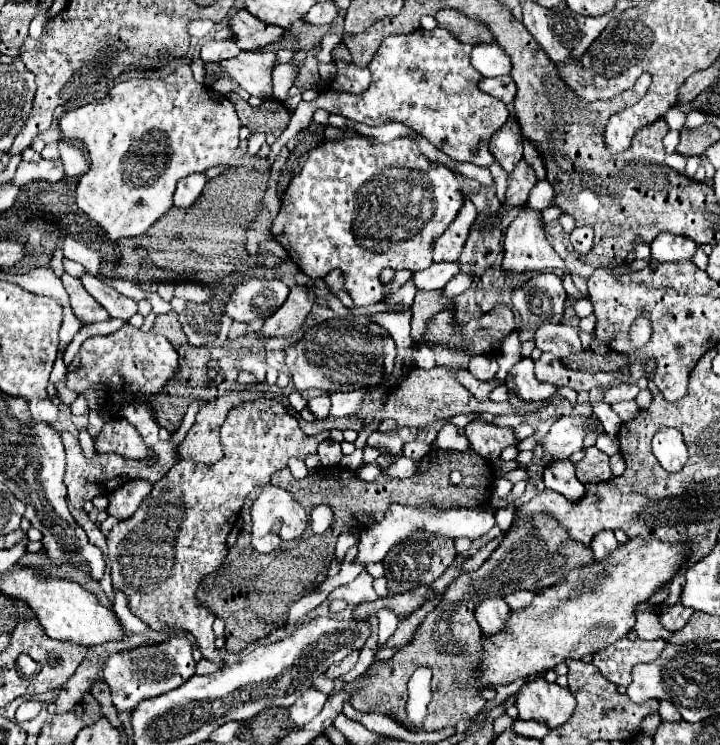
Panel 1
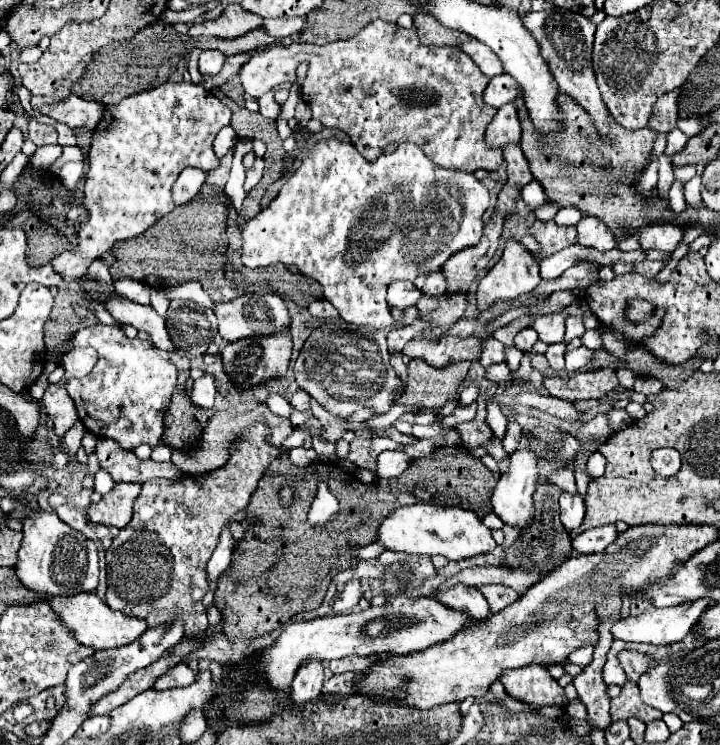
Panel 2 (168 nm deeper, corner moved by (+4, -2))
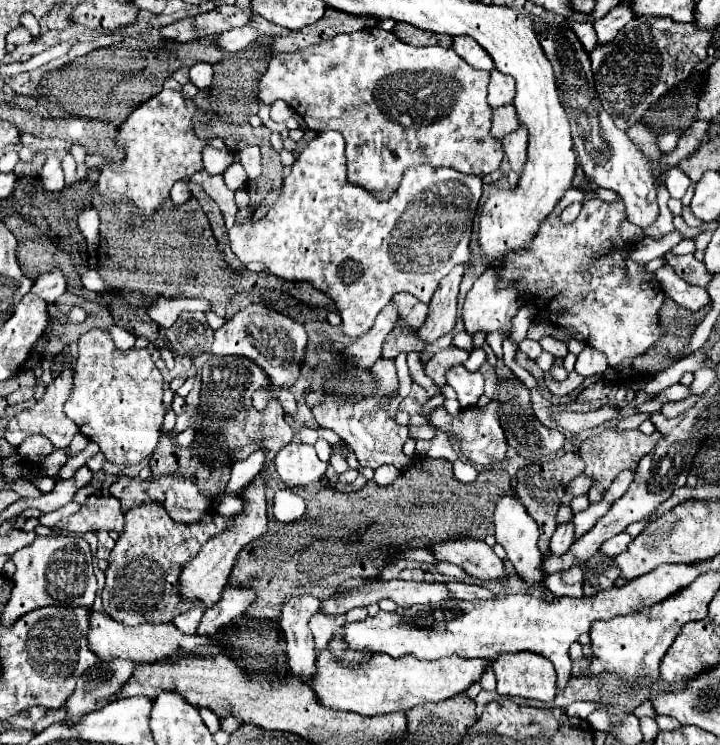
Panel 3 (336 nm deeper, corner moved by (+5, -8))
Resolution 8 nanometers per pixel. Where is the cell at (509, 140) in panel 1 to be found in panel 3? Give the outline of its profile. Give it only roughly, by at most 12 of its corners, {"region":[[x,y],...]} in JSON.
{"region":[[513,105],[493,109],[491,137],[503,139],[519,127]]}

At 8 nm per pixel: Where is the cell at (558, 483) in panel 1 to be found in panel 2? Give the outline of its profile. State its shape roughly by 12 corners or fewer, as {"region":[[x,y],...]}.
{"region":[[560,495],[560,521],[574,531],[584,519],[580,495]]}

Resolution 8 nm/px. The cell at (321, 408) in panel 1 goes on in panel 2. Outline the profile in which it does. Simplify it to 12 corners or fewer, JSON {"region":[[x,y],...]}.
{"region":[[296,389],[290,405],[294,409],[308,411],[310,395]]}

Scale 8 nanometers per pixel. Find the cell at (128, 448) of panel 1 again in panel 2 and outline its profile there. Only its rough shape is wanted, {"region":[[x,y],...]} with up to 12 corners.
{"region":[[98,439],[100,467],[120,483],[180,479],[174,463],[140,461],[112,439]]}

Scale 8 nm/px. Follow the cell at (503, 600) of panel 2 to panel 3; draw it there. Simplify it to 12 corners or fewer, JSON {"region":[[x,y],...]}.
{"region":[[449,581],[455,599],[491,599],[495,593],[481,585]]}

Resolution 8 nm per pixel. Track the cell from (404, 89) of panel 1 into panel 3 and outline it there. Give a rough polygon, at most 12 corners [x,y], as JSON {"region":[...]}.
{"region":[[381,27],[277,53],[259,99],[339,131],[349,181],[487,175],[489,73]]}

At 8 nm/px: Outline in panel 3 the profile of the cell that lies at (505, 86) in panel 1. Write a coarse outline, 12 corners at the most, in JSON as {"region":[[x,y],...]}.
{"region":[[491,73],[487,103],[497,109],[515,97],[509,75]]}

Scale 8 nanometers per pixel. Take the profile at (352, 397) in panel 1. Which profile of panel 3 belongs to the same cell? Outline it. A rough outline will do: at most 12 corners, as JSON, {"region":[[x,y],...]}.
{"region":[[265,451],[235,463],[225,491],[239,495],[261,471]]}

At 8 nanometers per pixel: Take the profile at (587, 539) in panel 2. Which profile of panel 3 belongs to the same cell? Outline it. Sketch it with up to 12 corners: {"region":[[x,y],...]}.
{"region":[[619,533],[601,545],[603,555],[619,555],[633,541],[631,535]]}

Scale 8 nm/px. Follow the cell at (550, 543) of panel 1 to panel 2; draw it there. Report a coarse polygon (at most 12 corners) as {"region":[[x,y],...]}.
{"region":[[538,483],[532,527],[504,565],[564,563],[572,551],[560,523],[560,487]]}

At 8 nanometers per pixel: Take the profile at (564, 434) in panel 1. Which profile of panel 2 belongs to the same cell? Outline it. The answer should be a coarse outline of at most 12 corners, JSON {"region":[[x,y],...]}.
{"region":[[514,451],[492,489],[492,511],[528,531],[538,455]]}

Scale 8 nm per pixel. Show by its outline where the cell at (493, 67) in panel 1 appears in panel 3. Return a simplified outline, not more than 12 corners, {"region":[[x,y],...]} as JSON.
{"region":[[453,37],[453,51],[475,69],[495,69],[471,37]]}

